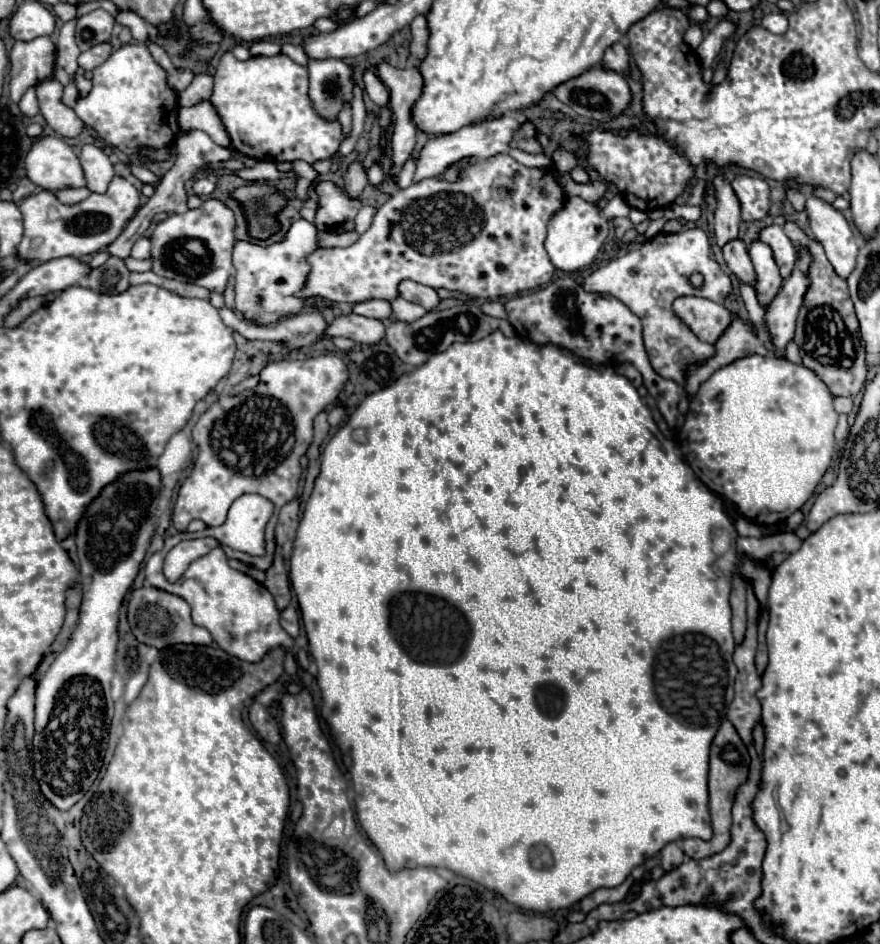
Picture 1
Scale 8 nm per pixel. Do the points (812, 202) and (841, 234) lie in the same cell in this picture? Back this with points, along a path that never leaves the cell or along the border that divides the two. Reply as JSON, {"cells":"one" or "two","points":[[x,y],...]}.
{"cells":"one","points":[[833,233]]}

